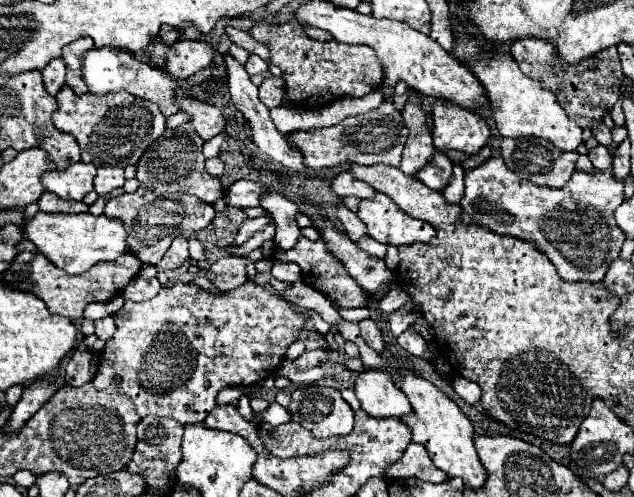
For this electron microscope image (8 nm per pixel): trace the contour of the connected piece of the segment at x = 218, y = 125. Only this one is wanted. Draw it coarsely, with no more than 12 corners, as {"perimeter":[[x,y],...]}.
{"perimeter":[[177,98],[203,140],[225,132],[225,114],[197,98]]}

